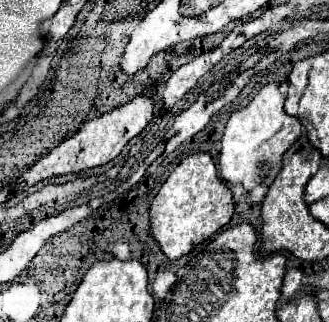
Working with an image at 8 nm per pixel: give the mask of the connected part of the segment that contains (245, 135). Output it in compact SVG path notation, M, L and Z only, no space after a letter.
M267 83L257 91L257 95L239 111L233 111L223 139L221 139L221 153L219 153L219 177L227 183L241 183L247 191L257 185L271 185L277 173L281 171L281 157L299 139L303 133L303 125L299 119L287 115L283 111L285 95L279 83Z

